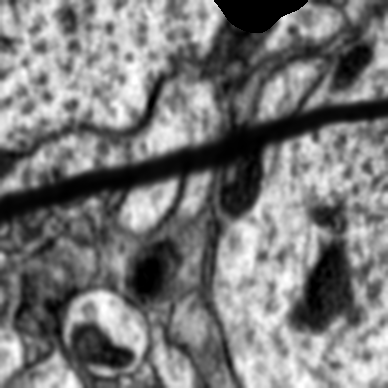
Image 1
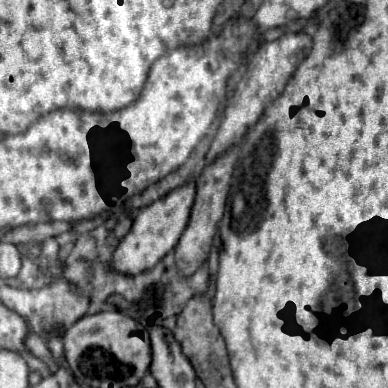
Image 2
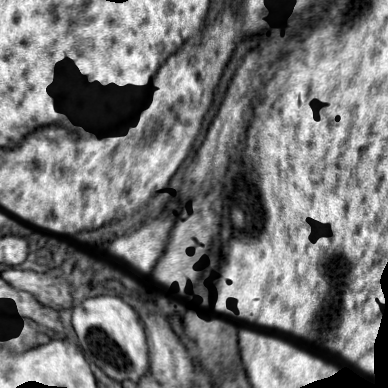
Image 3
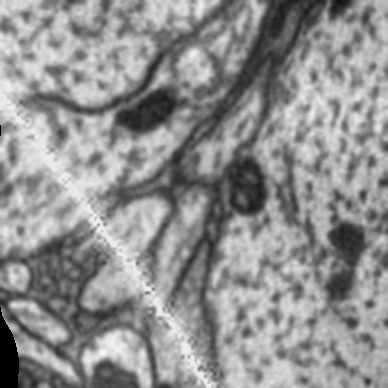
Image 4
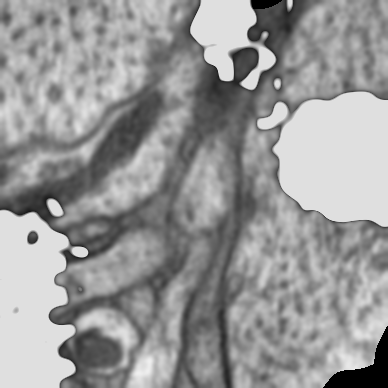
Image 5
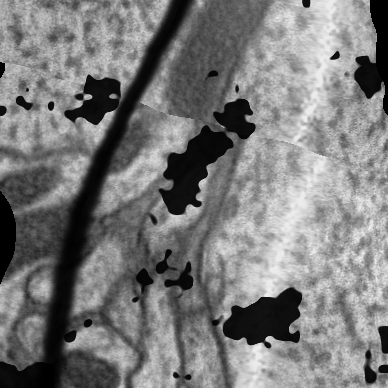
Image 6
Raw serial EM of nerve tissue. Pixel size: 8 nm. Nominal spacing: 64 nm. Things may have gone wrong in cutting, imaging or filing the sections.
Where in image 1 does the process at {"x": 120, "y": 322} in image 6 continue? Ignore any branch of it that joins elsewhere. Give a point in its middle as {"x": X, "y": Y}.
{"x": 177, "y": 373}

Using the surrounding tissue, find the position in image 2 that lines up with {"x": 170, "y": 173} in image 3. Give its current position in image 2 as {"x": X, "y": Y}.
{"x": 183, "y": 156}

